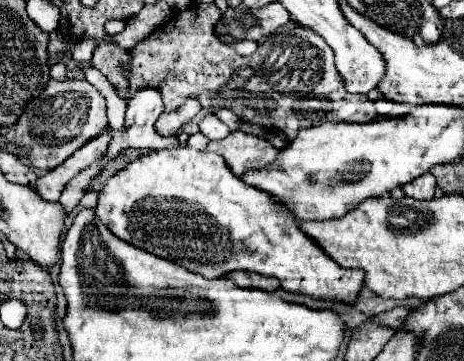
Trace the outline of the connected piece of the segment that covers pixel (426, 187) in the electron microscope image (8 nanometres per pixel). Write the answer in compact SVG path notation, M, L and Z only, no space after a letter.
M423 174L421 178L415 178L413 182L403 186L407 196L419 198L419 200L431 200L435 194L435 178L431 174Z

